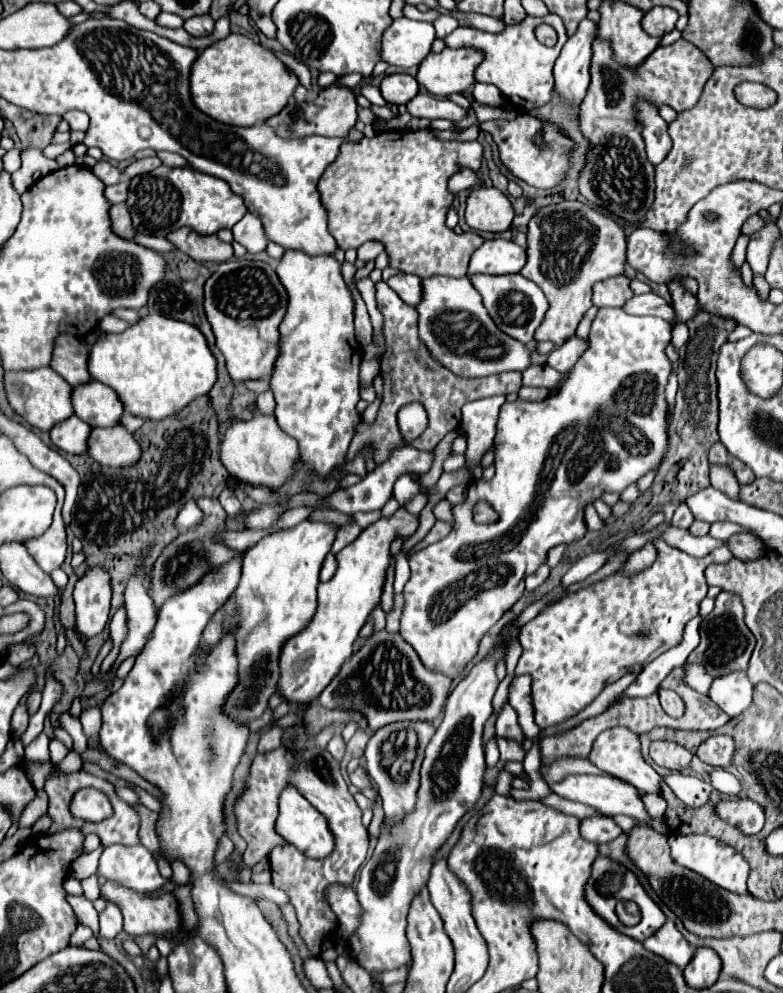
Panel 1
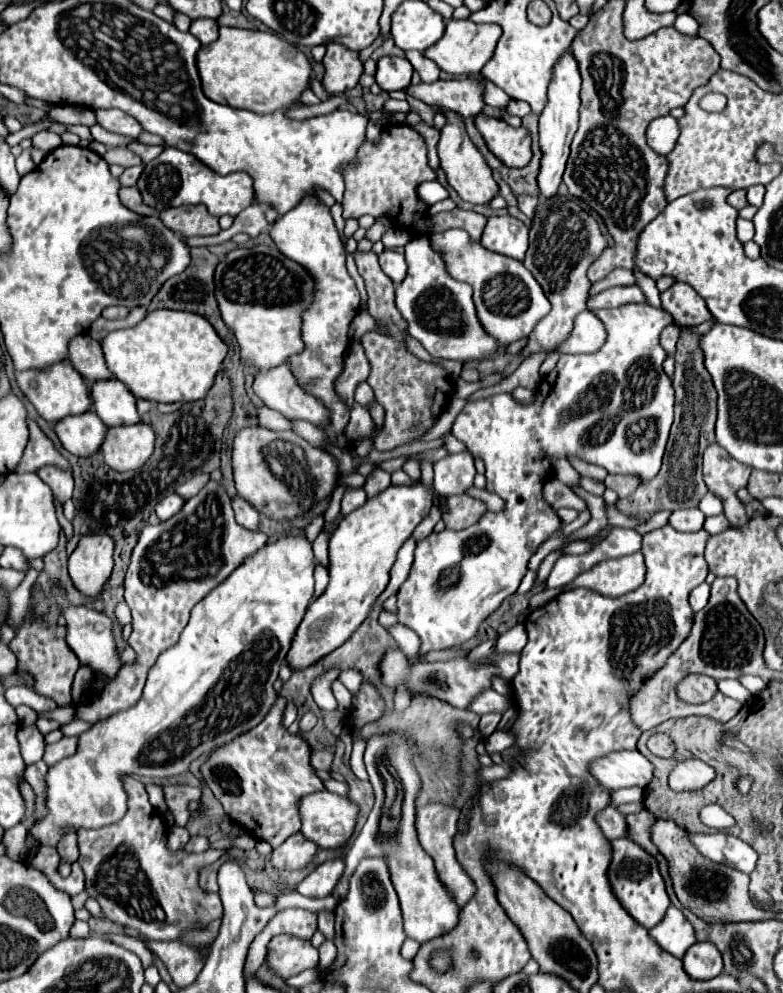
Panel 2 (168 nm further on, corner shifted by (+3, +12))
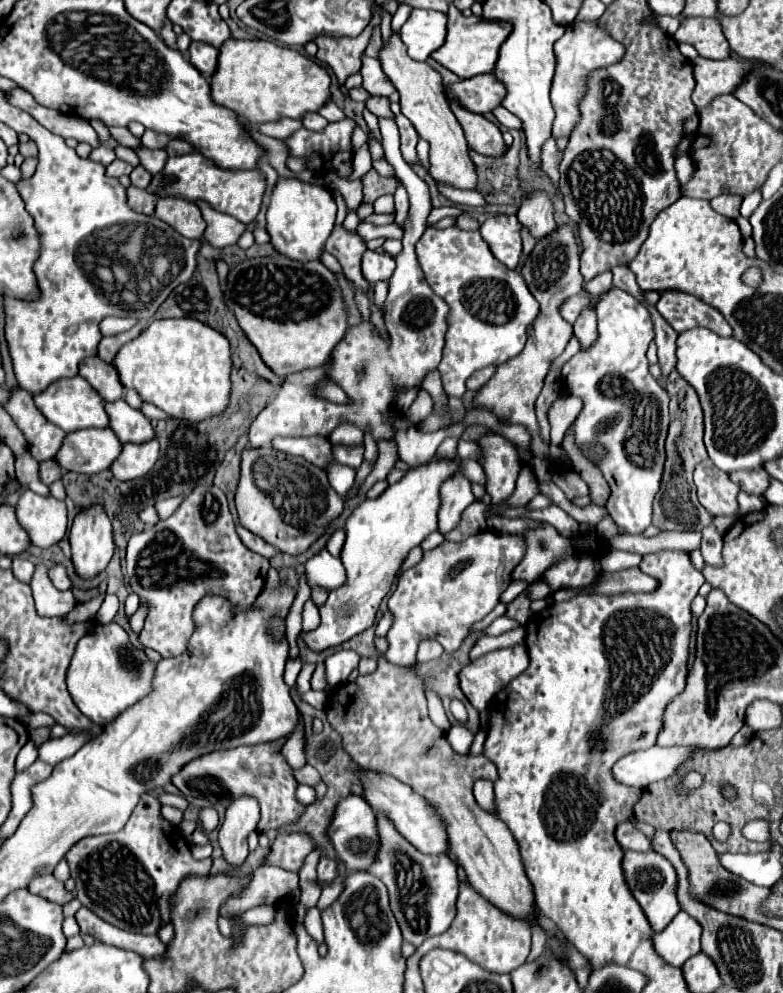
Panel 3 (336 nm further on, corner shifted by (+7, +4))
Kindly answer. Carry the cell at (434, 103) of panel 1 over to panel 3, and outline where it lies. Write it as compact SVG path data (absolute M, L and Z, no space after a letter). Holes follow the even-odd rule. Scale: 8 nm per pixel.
M479 74L447 86L447 96L449 100L459 100L459 104L471 112L485 114L503 102L507 88L493 74Z

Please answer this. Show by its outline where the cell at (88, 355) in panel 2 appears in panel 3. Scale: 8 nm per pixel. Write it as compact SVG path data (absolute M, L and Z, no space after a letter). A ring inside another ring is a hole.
M99 356L83 360L83 364L79 366L79 376L83 376L101 394L105 402L123 398L123 384L115 366L105 364L103 360L99 360Z

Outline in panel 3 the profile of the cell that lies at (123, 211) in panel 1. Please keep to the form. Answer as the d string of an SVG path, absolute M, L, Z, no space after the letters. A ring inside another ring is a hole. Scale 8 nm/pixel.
M131 186L131 188L127 188L127 198L129 198L129 206L131 206L135 212L141 212L141 214L153 214L157 196L153 196L151 192Z

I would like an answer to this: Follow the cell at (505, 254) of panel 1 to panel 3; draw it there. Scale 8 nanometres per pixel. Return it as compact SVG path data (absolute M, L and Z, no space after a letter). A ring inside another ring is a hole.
M501 214L487 218L479 232L499 262L503 262L507 268L517 266L521 258L521 224L517 216Z

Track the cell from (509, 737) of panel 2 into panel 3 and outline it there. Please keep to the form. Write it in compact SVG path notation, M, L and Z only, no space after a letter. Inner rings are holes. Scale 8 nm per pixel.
M475 780L473 792L475 792L475 800L477 800L487 812L495 812L493 782L489 782L489 780Z

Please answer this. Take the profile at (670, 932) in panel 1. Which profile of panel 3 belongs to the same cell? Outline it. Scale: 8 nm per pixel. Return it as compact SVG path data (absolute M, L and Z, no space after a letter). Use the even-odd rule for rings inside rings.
M679 912L669 926L653 936L655 950L671 966L683 966L701 950L701 924L687 912Z

